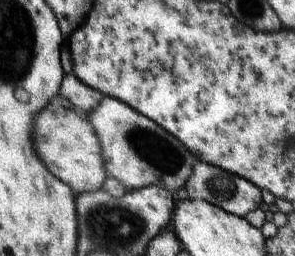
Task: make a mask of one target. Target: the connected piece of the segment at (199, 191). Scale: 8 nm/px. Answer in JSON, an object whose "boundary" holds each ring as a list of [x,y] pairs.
{"boundary":[[[198,161],[192,166],[192,173],[187,179],[185,189],[188,193],[188,199],[207,201],[241,218],[260,208],[260,204],[263,202],[262,190],[251,181],[206,162]]]}

